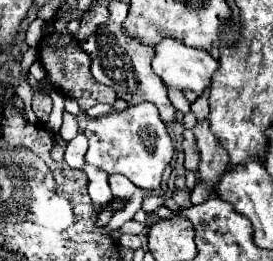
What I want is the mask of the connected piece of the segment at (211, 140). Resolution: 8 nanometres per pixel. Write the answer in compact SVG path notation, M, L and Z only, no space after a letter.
M209 119L199 121L193 129L193 135L197 139L197 147L201 151L201 161L199 161L199 175L201 181L207 183L209 187L215 187L217 177L222 175L229 164L229 156L215 135L209 129Z

